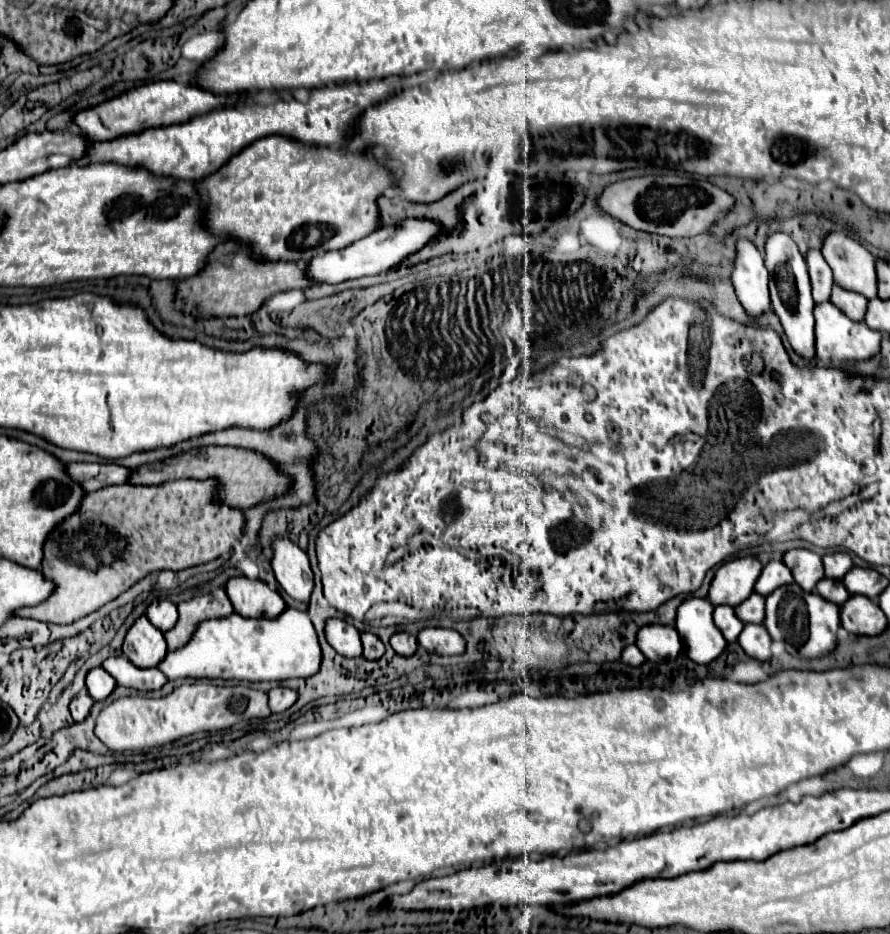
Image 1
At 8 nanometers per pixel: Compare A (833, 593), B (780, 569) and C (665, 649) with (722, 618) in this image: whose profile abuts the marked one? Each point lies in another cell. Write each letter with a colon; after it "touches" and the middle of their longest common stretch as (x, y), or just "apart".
A: apart
B: apart
C: apart

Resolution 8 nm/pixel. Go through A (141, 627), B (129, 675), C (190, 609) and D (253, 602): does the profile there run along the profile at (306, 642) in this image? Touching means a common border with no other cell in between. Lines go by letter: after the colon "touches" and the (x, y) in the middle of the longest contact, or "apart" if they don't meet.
A: touches (162, 659)
B: touches (163, 673)
C: touches (198, 627)
D: touches (259, 617)

